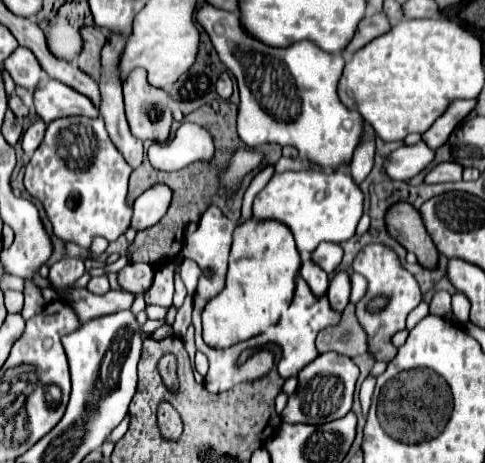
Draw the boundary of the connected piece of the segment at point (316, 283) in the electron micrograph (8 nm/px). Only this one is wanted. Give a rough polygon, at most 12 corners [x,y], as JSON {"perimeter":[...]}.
{"perimeter":[[310,260],[302,262],[300,276],[314,296],[328,290],[328,274]]}

